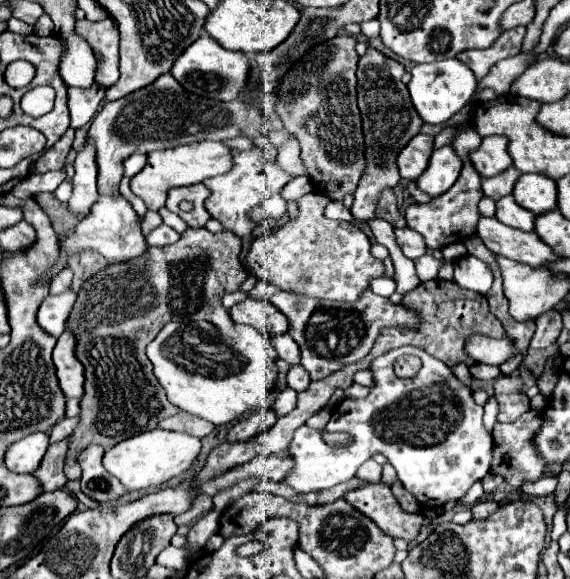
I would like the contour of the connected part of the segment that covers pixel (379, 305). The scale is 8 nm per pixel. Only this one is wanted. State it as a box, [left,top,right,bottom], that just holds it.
[248,281,418,379]

